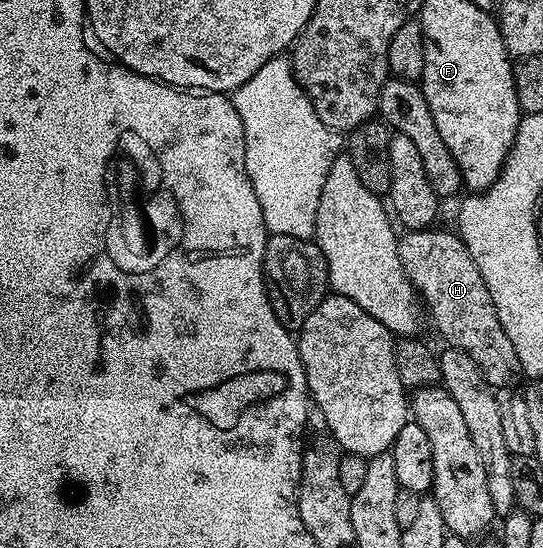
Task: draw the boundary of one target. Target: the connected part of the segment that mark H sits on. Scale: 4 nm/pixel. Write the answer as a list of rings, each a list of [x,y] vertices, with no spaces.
[[[430,227],[406,232],[398,240],[398,257],[407,281],[417,290],[424,308],[433,316],[433,325],[446,337],[448,344],[459,351],[467,351],[475,363],[479,363],[479,371],[483,371],[483,379],[493,386],[494,390],[513,389],[517,380],[522,380],[521,357],[515,355],[515,343],[507,339],[507,331],[503,331],[503,323],[499,323],[499,315],[495,303],[491,299],[491,291],[487,291],[487,283],[483,283],[483,275],[479,275],[477,261],[471,259],[471,251],[467,251],[465,240],[456,232],[448,233],[445,229]]]

